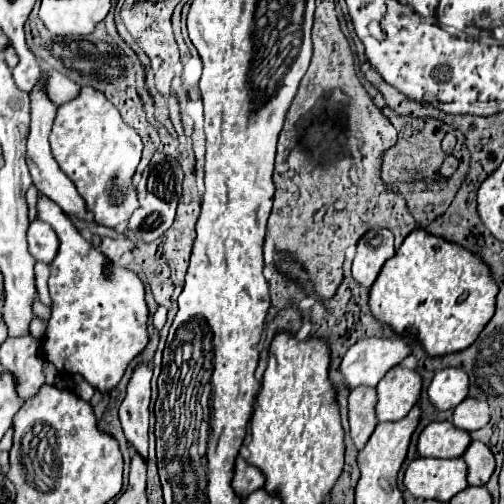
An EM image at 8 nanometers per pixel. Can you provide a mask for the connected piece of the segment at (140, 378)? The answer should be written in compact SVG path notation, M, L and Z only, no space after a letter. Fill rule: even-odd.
M140 364L128 384L128 394L120 406L120 422L128 444L148 460L148 404L150 404L152 370Z

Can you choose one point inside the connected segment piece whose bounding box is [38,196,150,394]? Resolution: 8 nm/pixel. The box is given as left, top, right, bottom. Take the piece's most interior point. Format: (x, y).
(99, 324)

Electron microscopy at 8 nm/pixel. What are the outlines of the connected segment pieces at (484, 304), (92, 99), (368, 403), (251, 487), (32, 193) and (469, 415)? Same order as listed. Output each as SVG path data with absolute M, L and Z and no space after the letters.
M416 228L410 236L406 236L396 254L386 260L378 280L370 290L370 310L382 324L390 324L394 332L416 336L430 356L444 356L468 348L478 338L478 334L494 316L496 294L498 284L494 282L490 268L480 256L474 256L470 250L456 246L454 242L442 240L422 228Z
M82 88L80 96L62 104L50 132L52 154L62 172L76 184L86 208L94 214L95 222L115 228L128 222L138 208L132 176L142 156L142 140L134 128L124 124L120 112L106 96L94 88Z
M358 386L350 392L350 436L358 450L362 450L372 436L378 420L376 420L376 392L370 386Z
M240 454L236 460L232 488L242 500L246 500L254 490L262 488L262 472L258 472L258 468L250 468L250 464L246 464L244 454Z
M32 185L27 193L26 193L26 201L29 208L29 222L33 222L37 218L37 210L36 210L36 204L37 204L37 188Z
M466 398L458 408L454 408L454 426L466 432L484 428L490 422L490 408L478 398Z

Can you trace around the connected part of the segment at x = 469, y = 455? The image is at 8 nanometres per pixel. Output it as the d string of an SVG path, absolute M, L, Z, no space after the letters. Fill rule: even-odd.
M472 442L462 458L468 464L468 484L484 486L496 468L490 448L484 442Z

